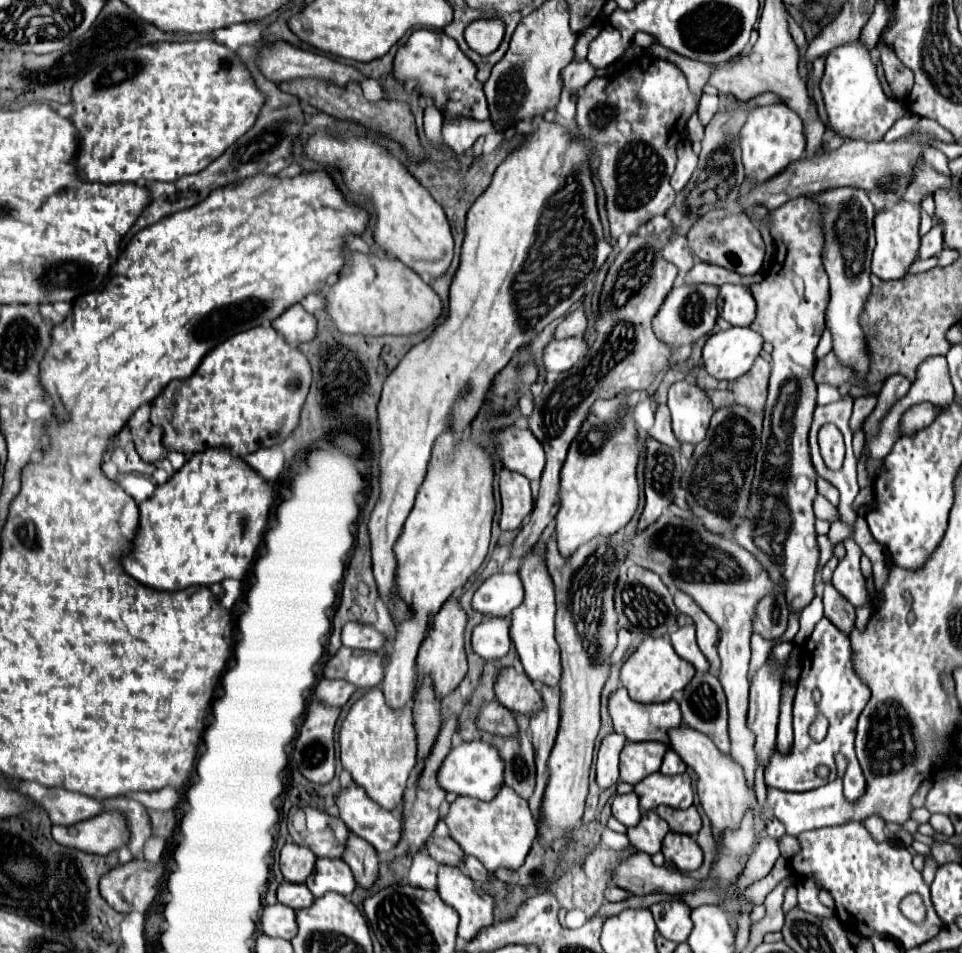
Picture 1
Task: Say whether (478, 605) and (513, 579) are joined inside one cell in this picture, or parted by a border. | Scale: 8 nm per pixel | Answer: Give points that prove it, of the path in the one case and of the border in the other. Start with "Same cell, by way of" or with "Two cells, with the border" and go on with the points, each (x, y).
Same cell, by way of (486, 607)

